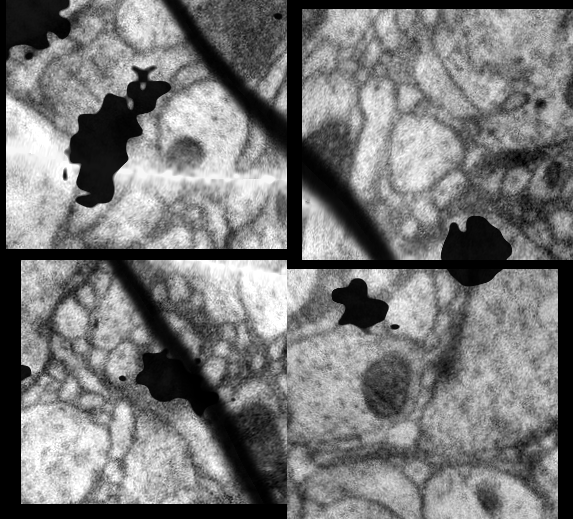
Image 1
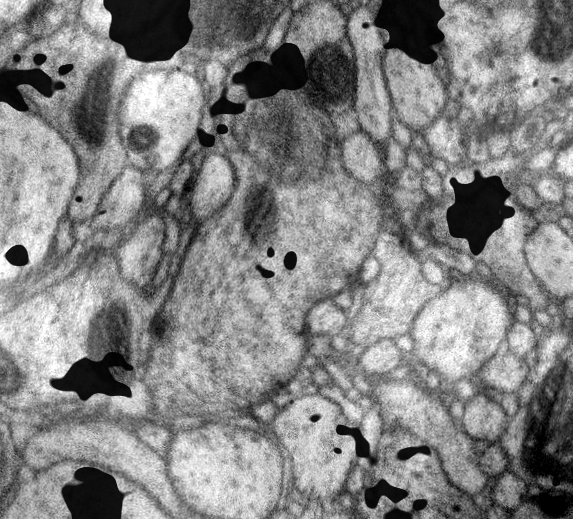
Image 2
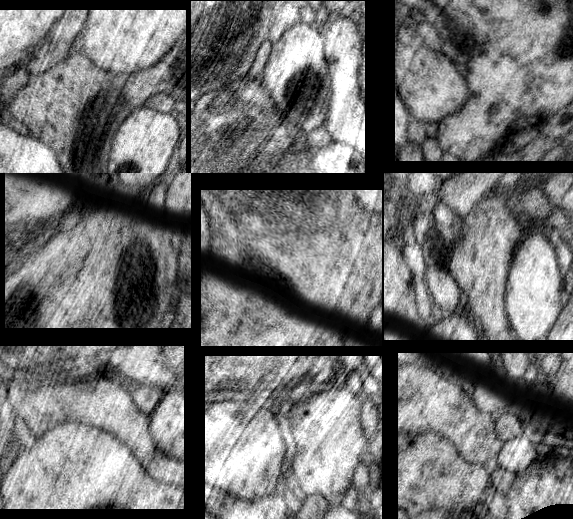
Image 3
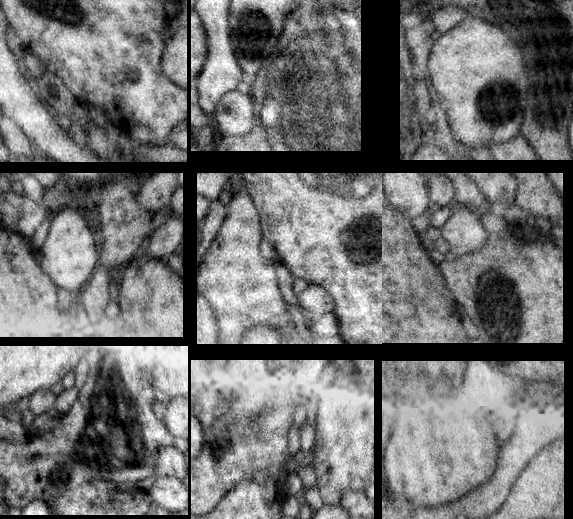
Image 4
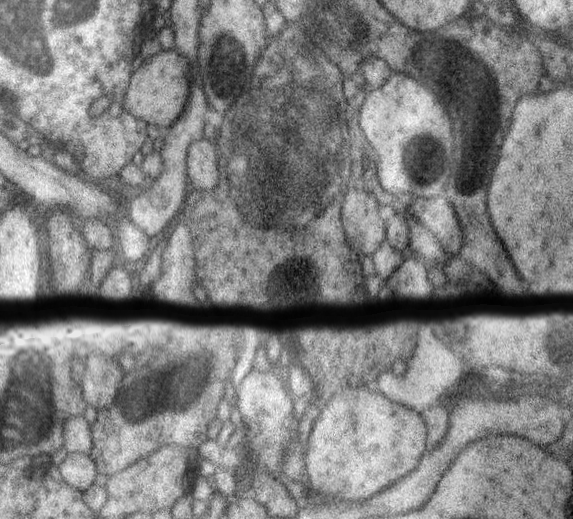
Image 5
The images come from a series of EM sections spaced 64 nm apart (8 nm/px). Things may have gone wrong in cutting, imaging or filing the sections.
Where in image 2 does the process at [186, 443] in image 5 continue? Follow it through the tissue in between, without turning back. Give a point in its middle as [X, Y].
[421, 413]

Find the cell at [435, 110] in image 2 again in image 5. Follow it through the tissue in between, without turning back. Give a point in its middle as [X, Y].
[157, 90]

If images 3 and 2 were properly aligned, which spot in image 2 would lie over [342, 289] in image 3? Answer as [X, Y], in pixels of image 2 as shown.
[331, 244]

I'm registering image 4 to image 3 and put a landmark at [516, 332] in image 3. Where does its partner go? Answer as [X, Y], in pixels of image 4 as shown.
[84, 286]

